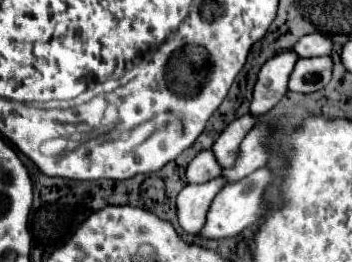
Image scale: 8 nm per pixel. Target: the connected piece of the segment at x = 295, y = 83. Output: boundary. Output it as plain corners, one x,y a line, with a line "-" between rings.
331,56
299,58
295,64
295,70
289,78
289,90
303,92
303,94
317,92
329,84
331,70
333,70

